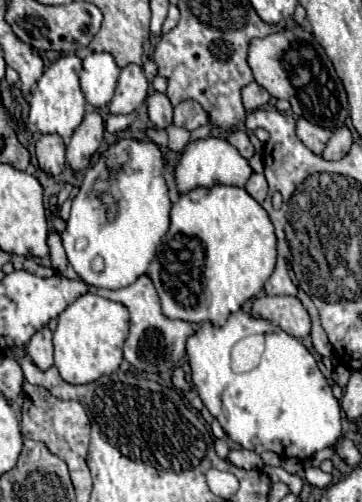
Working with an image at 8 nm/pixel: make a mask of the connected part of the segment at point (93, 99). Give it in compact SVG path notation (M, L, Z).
M90 53L82 59L80 71L80 87L86 101L92 107L102 107L110 103L120 69L110 53Z

